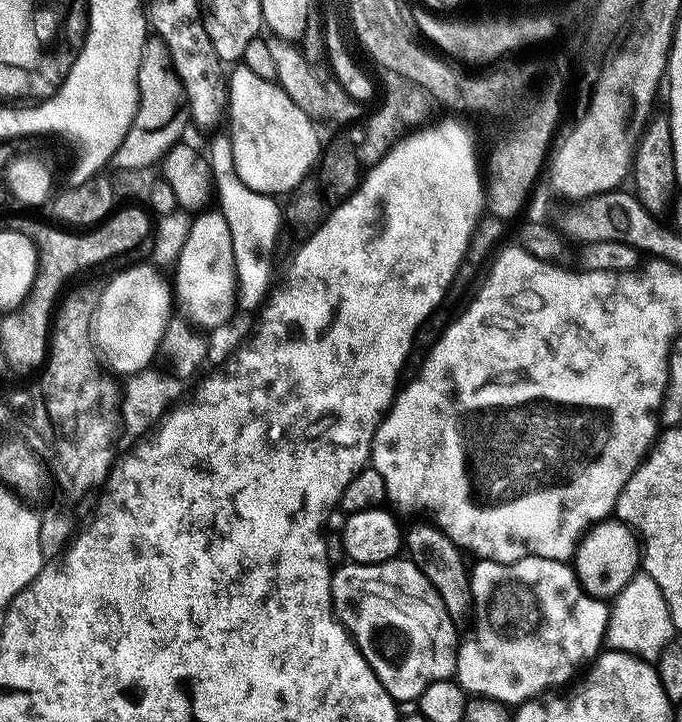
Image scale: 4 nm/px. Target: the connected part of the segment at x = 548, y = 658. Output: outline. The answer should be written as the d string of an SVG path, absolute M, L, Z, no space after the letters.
M527 556L513 564L481 559L475 563L470 568L472 599L477 605L484 604L488 633L480 644L484 656L477 658L476 668L472 668L470 657L459 657L455 679L465 692L488 696L500 704L519 706L525 700L537 699L549 690L567 685L581 669L591 665L605 643L610 608L603 599L596 599L584 591L576 573L565 561Z

